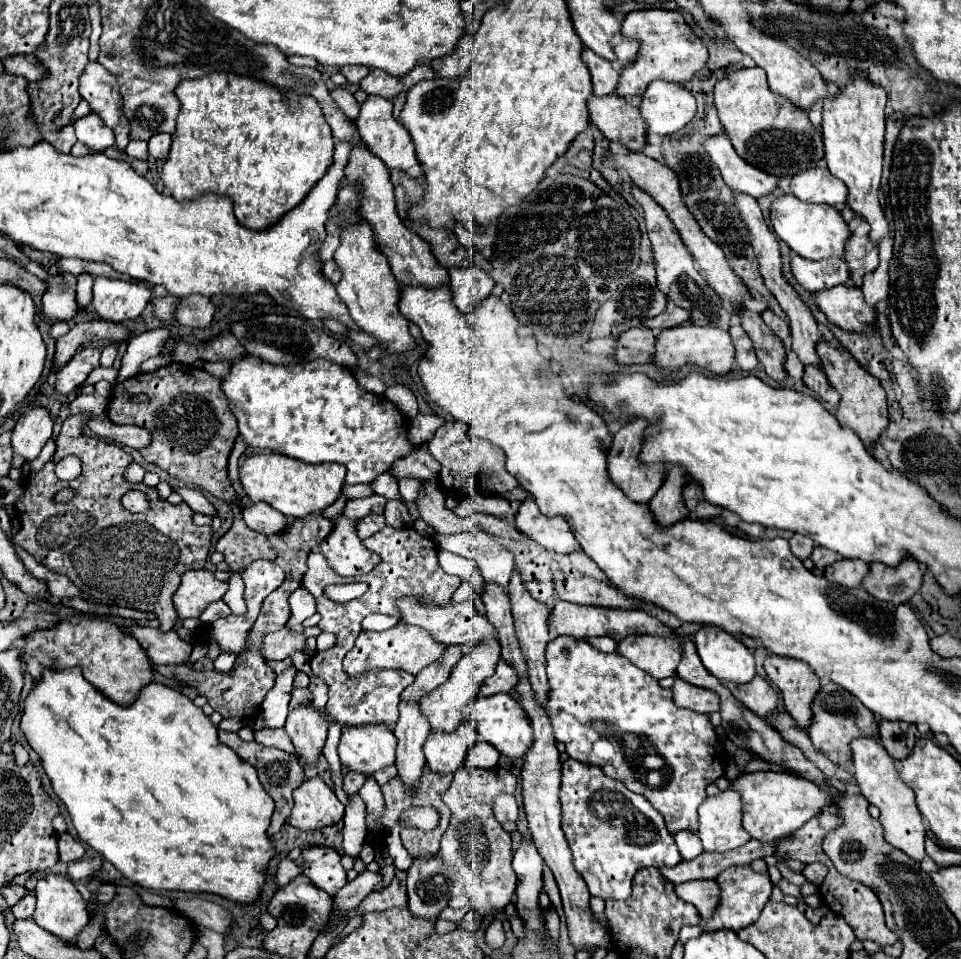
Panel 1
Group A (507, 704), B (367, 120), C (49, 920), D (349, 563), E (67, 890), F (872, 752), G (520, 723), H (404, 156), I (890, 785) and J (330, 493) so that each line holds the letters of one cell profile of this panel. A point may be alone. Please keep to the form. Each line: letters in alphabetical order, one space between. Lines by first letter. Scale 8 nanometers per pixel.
A G
B H
C E
D
F I
J

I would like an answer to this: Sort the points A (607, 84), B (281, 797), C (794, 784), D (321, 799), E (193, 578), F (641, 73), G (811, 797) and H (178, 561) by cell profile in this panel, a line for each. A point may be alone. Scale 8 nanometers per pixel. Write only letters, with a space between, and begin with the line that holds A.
A
B
C G
D
E
F
H

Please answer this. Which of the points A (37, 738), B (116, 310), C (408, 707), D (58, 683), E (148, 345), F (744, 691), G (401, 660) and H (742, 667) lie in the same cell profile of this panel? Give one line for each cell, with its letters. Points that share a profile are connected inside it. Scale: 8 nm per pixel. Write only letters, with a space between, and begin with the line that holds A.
A D
B
C
E
F
G
H

